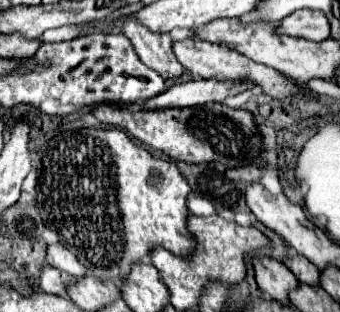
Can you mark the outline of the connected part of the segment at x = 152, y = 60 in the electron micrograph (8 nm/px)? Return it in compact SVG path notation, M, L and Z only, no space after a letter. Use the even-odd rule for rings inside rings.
M130 17L122 25L122 35L130 39L138 59L146 67L158 71L158 75L164 79L178 79L182 73L186 73L184 67L174 59L172 39L168 33L154 33L138 23L138 19Z

